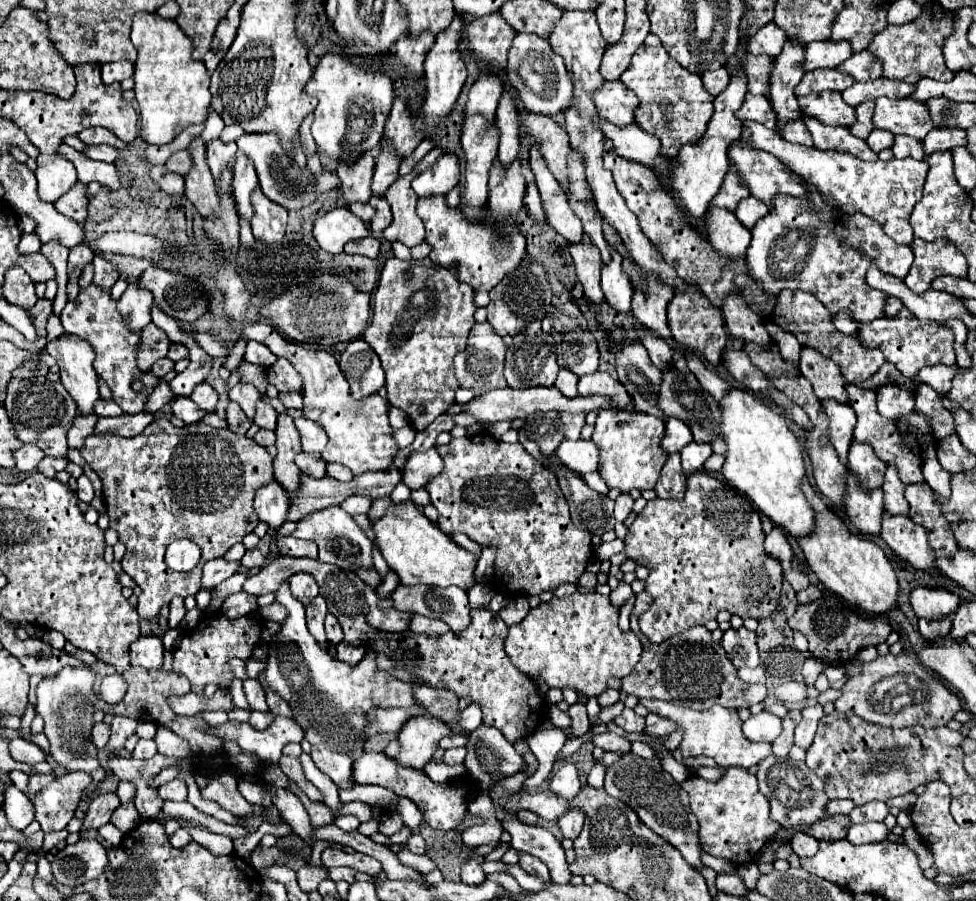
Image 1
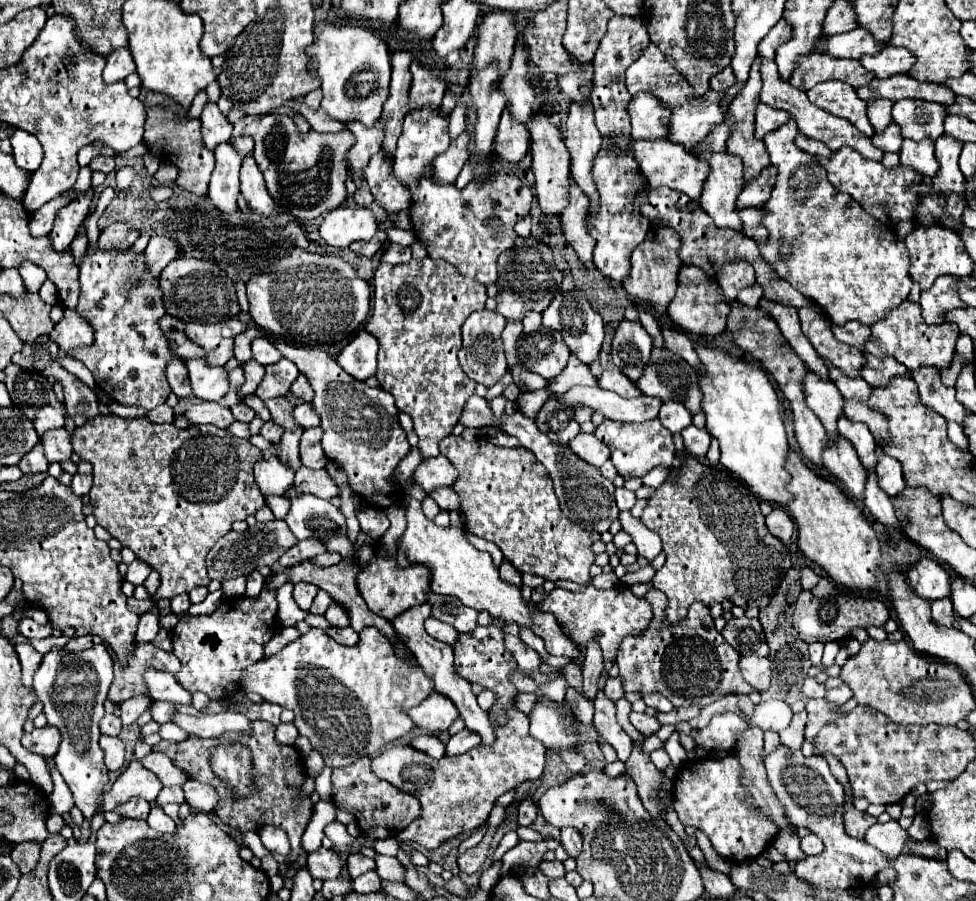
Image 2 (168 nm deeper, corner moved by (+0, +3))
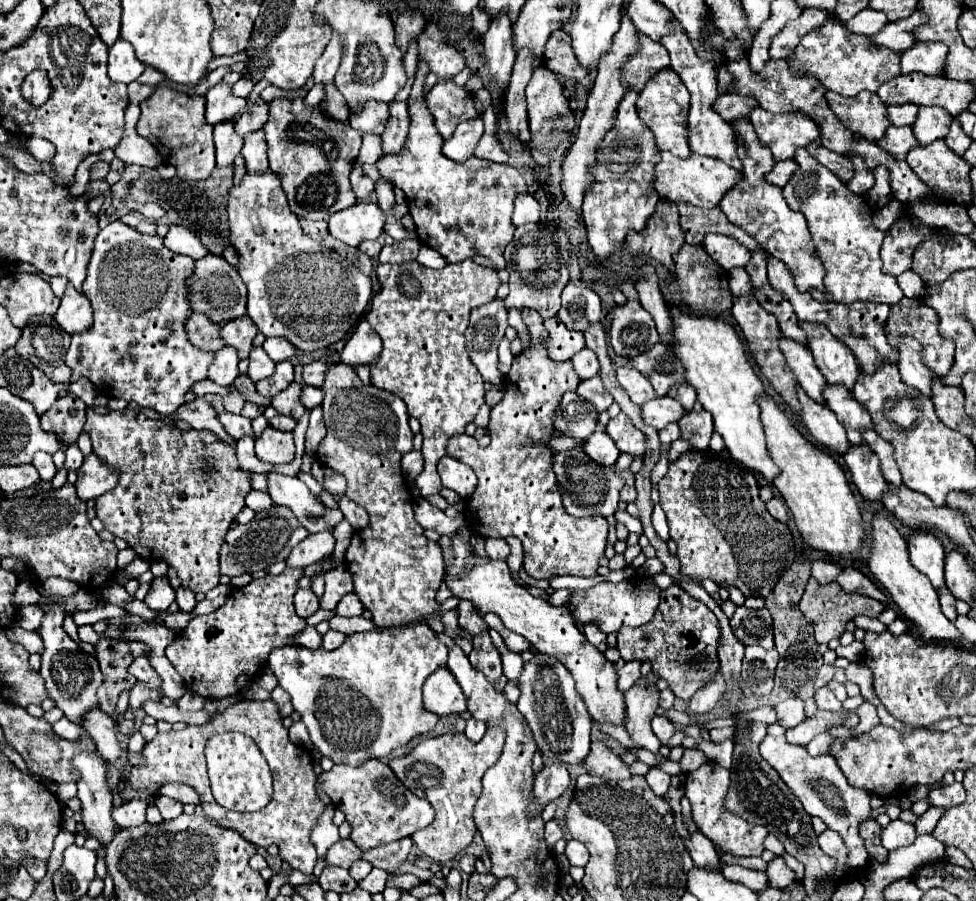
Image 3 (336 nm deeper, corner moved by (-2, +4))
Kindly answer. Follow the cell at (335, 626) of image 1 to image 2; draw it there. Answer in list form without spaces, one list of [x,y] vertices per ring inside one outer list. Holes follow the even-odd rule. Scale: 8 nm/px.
[[[330,604],[330,608],[326,610],[324,616],[330,622],[330,626],[334,626],[334,628],[346,628],[350,624],[348,614],[346,614],[346,610],[340,604]]]

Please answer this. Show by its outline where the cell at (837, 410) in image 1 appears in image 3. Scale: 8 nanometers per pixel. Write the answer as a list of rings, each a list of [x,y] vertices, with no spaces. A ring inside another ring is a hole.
[[[780,335],[780,349],[784,353],[786,365],[790,367],[790,371],[794,371],[800,387],[808,393],[808,397],[812,397],[818,403],[824,403],[822,389],[826,385],[826,379],[818,371],[810,349],[806,345],[798,345],[796,341],[790,341],[788,337],[782,337],[782,335]]]

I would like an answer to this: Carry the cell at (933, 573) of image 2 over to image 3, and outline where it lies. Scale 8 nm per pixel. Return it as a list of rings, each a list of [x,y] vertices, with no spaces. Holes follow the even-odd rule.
[[[914,531],[908,537],[908,551],[912,565],[924,573],[938,589],[944,585],[944,547],[930,531]]]

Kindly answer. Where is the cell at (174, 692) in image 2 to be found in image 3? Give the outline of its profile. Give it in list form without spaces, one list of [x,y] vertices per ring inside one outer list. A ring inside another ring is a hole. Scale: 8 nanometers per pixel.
[[[142,655],[142,657],[136,657],[136,661],[132,661],[132,665],[128,667],[130,669],[130,673],[138,679],[138,681],[144,681],[148,687],[152,687],[152,689],[160,689],[160,677],[158,677],[158,673],[154,673],[154,669],[150,667],[150,663],[148,663],[148,659]]]

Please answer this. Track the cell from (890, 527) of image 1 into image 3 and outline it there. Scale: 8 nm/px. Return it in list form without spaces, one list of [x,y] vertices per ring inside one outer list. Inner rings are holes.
[[[862,441],[860,445],[850,445],[844,453],[844,461],[852,473],[852,481],[864,499],[880,501],[886,489],[886,479],[880,471],[880,461],[876,453]]]

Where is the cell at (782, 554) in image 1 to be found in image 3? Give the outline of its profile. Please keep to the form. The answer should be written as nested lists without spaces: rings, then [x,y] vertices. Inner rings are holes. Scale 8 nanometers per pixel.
[[[772,497],[772,499],[766,503],[766,507],[768,507],[768,511],[770,511],[770,515],[772,515],[774,519],[778,519],[778,521],[782,521],[782,523],[788,521],[788,511],[786,511],[786,505],[784,505],[782,499]]]

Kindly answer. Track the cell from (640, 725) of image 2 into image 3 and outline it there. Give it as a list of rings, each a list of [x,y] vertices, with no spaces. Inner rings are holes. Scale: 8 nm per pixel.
[[[656,715],[654,719],[652,719],[652,729],[654,729],[654,733],[656,733],[656,737],[660,739],[660,743],[662,745],[668,745],[668,741],[670,741],[670,737],[674,735],[674,723],[670,721],[670,719],[666,719],[666,717],[660,717],[660,715]]]

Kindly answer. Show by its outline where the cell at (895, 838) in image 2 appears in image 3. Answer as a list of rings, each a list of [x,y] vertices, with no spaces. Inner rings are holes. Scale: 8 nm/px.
[[[890,821],[890,825],[882,831],[882,845],[892,851],[898,847],[906,847],[914,843],[916,839],[916,827],[904,821]]]

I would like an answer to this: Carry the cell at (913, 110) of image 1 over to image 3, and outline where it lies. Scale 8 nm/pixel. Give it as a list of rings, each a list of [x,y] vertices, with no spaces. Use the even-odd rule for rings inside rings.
[[[920,107],[918,119],[914,123],[914,135],[920,145],[930,145],[936,139],[944,139],[950,131],[952,115],[942,107]]]

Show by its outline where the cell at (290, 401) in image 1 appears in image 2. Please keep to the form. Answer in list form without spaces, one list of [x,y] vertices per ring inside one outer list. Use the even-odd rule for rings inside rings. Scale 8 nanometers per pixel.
[[[298,376],[296,378],[296,382],[292,384],[292,388],[290,388],[290,394],[298,400],[298,402],[310,402],[312,398],[314,398],[314,392],[312,392],[312,386],[308,384],[308,380],[306,380],[306,376]]]

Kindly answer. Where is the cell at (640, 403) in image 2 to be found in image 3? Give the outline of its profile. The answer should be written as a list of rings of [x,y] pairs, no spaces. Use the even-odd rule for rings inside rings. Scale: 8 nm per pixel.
[[[668,395],[642,405],[642,419],[656,429],[664,429],[668,423],[678,423],[684,413],[686,411],[682,409],[682,403]]]

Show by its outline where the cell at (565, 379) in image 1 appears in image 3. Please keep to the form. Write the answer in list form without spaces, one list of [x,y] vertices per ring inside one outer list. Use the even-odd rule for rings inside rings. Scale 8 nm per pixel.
[[[590,349],[578,351],[578,353],[572,357],[572,363],[574,363],[574,369],[576,369],[580,381],[586,381],[586,379],[594,377],[594,375],[598,373],[598,369],[600,369],[598,359],[596,359],[594,351],[590,351]]]

